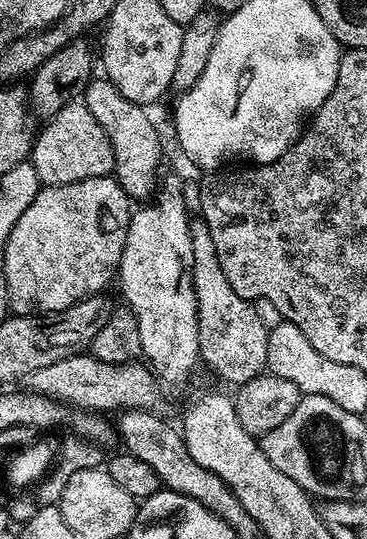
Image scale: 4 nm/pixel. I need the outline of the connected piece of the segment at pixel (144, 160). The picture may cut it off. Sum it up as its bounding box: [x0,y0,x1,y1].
[84,76,162,200]

